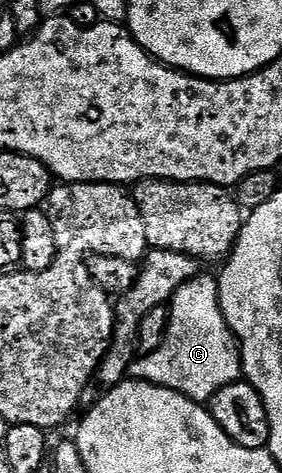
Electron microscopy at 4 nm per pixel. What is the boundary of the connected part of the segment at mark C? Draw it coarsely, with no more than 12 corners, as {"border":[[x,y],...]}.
{"border":[[197,275],[170,302],[158,351],[131,376],[208,403],[244,363],[220,282]]}

